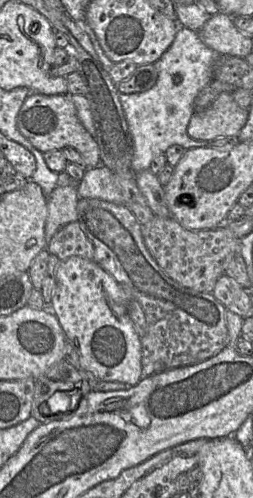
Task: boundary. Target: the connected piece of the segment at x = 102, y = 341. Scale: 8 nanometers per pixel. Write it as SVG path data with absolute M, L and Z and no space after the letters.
M71 256L61 260L48 309L56 316L66 340L79 355L84 371L98 380L136 385L143 378L141 340L128 315L119 283L94 260Z

